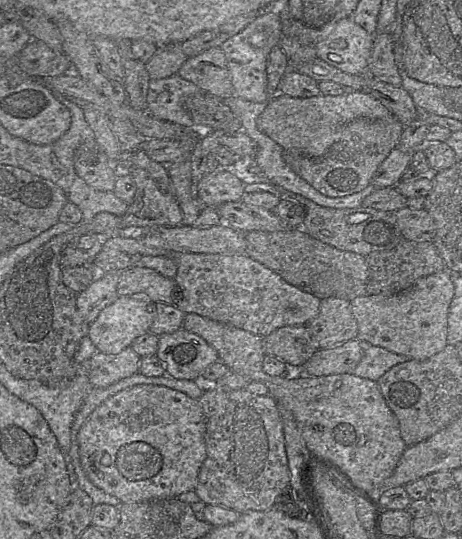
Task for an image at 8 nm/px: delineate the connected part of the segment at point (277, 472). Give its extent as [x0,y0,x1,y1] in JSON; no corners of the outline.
[194,385,290,513]

